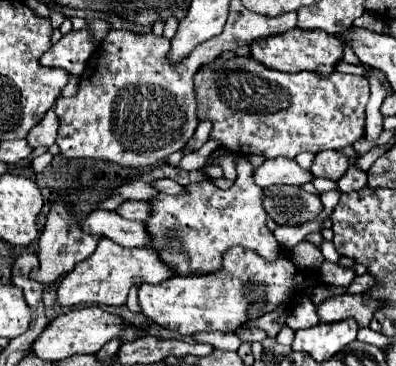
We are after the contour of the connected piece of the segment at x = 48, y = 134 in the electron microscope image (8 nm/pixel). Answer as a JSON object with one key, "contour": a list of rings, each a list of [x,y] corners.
{"contour":[[[47,110],[45,116],[41,118],[41,122],[31,128],[31,132],[27,134],[27,142],[31,148],[37,148],[37,146],[51,146],[55,142],[55,134],[57,134],[57,128],[59,128],[59,122],[57,122],[57,114],[55,110]]]}

